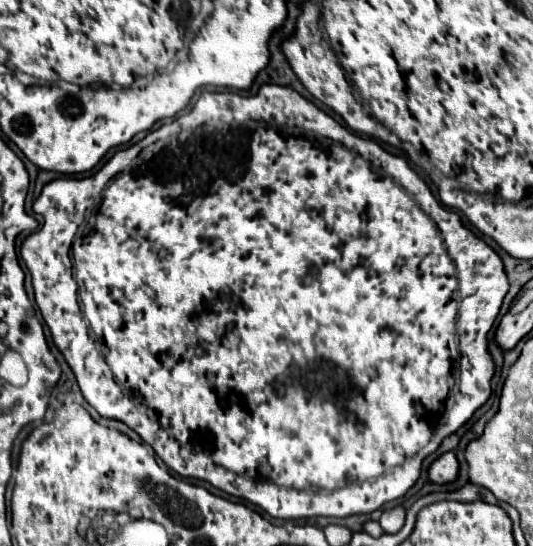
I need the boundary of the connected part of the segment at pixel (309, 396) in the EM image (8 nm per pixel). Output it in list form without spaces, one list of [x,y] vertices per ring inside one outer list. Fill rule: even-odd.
[[[261,85],[259,93],[253,97],[245,97],[239,93],[203,93],[199,101],[195,103],[193,111],[189,115],[183,115],[161,129],[157,129],[157,137],[149,135],[141,139],[139,143],[131,145],[129,149],[121,149],[113,155],[111,161],[107,161],[97,173],[87,177],[59,177],[51,183],[47,183],[39,195],[39,199],[33,203],[33,211],[43,215],[43,227],[29,237],[25,237],[21,245],[21,257],[31,271],[33,277],[33,289],[35,289],[35,301],[41,309],[41,315],[51,331],[53,343],[63,353],[65,361],[69,363],[71,371],[75,373],[75,379],[81,387],[81,393],[85,401],[97,409],[101,417],[117,419],[129,425],[135,433],[141,435],[145,443],[149,443],[157,457],[177,475],[181,477],[195,477],[211,483],[213,487],[233,495],[247,499],[253,505],[259,505],[265,509],[271,517],[279,519],[299,519],[299,517],[347,517],[347,515],[361,515],[361,513],[373,513],[383,503],[393,501],[417,481],[421,471],[421,461],[433,453],[441,439],[455,433],[491,395],[491,377],[493,377],[493,359],[487,353],[487,333],[493,327],[499,309],[503,305],[503,297],[509,291],[509,281],[503,271],[501,257],[477,235],[473,235],[459,219],[455,211],[443,209],[425,181],[411,169],[407,159],[387,153],[383,147],[379,147],[373,139],[363,139],[341,127],[335,119],[331,119],[325,111],[321,111],[317,105],[301,97],[297,91],[281,85]]]

